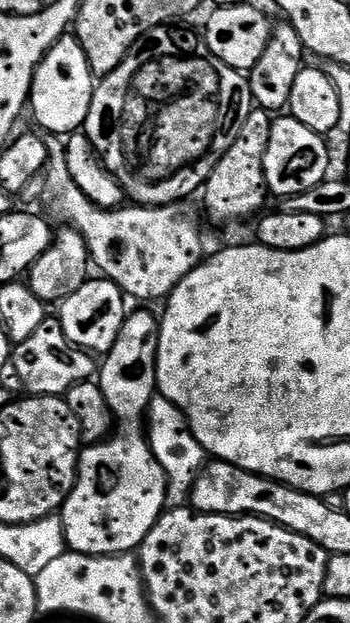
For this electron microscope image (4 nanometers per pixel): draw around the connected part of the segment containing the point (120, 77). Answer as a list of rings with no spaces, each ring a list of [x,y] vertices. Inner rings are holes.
[[[166,25],[156,27],[155,30],[150,31],[143,45],[130,51],[129,56],[119,64],[116,71],[104,76],[96,84],[90,115],[86,119],[83,131],[84,134],[89,136],[91,145],[101,156],[101,162],[106,170],[113,175],[115,182],[122,187],[124,194],[134,204],[142,207],[171,207],[185,201],[181,199],[195,194],[196,191],[198,194],[204,188],[205,182],[209,180],[215,169],[215,165],[219,165],[219,161],[223,161],[227,149],[231,149],[231,145],[235,145],[247,117],[254,110],[255,104],[251,93],[251,85],[242,72],[231,69],[231,65],[219,61],[219,57],[215,57],[215,53],[211,53],[211,49],[205,44],[204,38],[198,32],[196,35],[193,31],[184,31],[181,25]]]

